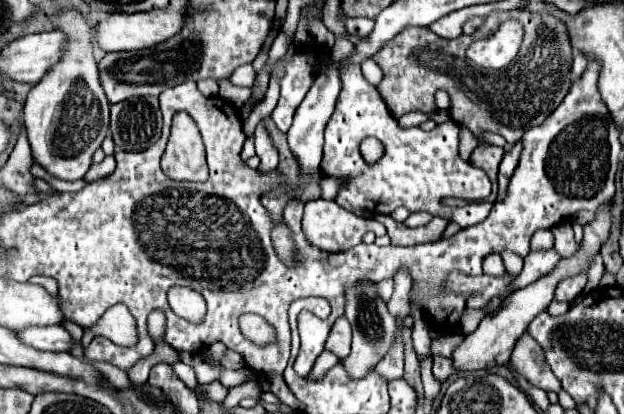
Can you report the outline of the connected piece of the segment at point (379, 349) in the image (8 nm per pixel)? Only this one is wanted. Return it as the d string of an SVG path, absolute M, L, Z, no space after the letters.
M360 283L360 285L354 285L348 289L348 293L346 293L346 319L352 325L354 337L352 337L350 355L340 359L340 363L354 379L362 379L372 367L376 367L376 363L392 347L392 343L396 339L396 319L388 313L386 303L376 297L376 285L368 285L368 283Z

